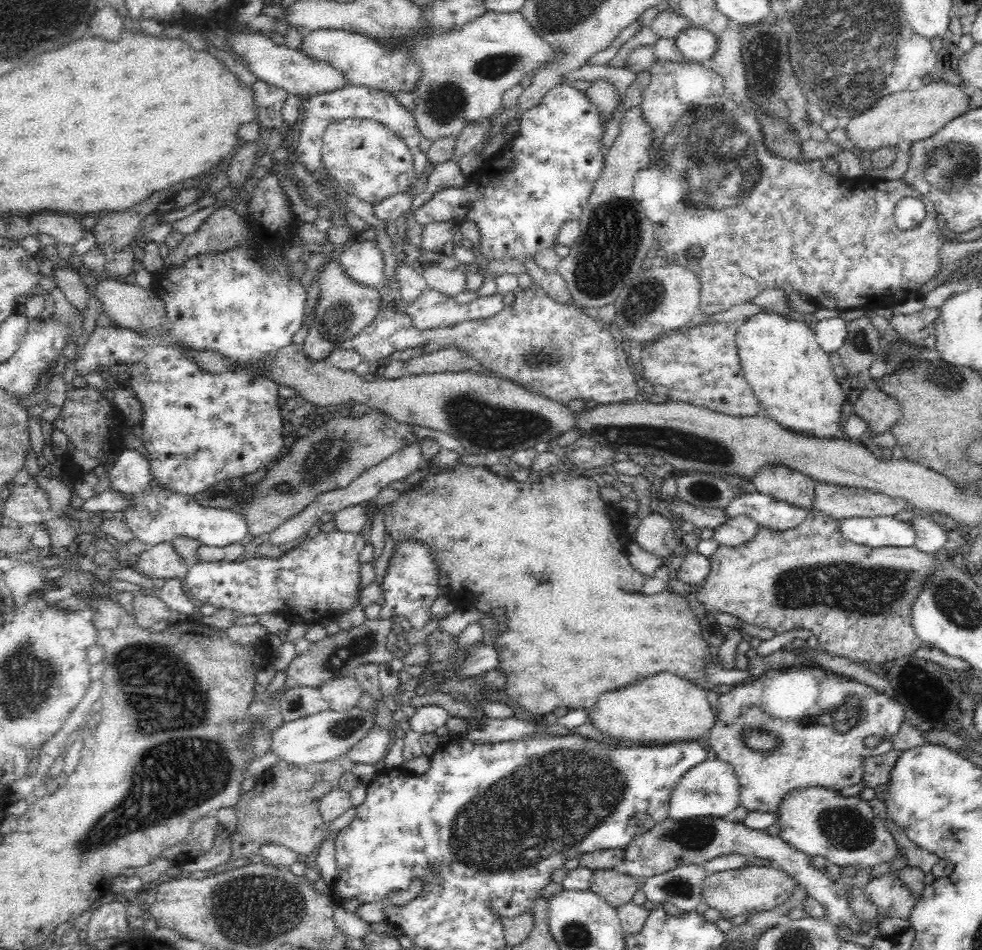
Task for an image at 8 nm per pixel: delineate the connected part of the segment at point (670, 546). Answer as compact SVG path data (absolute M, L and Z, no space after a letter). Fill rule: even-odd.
M653 509L640 520L633 534L635 541L646 551L668 558L678 543L678 536L672 527L671 517L661 509Z

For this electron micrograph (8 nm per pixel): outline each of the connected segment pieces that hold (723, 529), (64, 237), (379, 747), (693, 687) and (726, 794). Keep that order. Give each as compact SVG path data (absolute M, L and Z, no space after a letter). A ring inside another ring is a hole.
M742 514L729 518L718 528L714 528L713 538L722 546L740 546L750 542L758 534L759 526L749 516Z
M28 216L33 231L54 236L57 242L66 246L74 246L87 233L80 225L77 216Z
M376 724L361 742L348 750L346 756L351 760L351 764L374 764L383 760L385 754L388 753L391 740L389 731Z
M668 672L602 694L592 712L587 713L590 723L608 736L632 742L656 740L656 745L697 741L712 730L715 721L715 713L706 699L706 689L692 681L688 684L688 679Z
M710 756L682 775L669 798L669 817L684 820L694 817L725 817L740 802L739 782L733 766Z

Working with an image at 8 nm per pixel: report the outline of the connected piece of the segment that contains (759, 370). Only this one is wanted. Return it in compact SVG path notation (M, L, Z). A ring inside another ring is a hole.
M760 312L737 324L735 343L745 379L754 391L759 407L766 410L771 419L783 429L806 437L830 439L841 436L840 416L845 394L833 373L829 353L821 349L810 326L803 320L788 319L785 314Z

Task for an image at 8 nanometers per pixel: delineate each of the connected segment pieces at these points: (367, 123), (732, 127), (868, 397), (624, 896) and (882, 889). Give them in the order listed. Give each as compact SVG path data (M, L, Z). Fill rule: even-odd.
M341 119L325 131L322 162L326 172L346 191L368 204L405 192L415 183L414 158L409 147L380 122L369 119Z
M654 61L650 68L651 79L642 92L641 110L644 121L653 129L653 140L649 153L649 165L640 170L634 178L633 200L644 209L645 215L652 221L653 235L662 246L666 253L668 264L679 264L686 269L694 272L700 281L700 304L699 312L716 314L736 306L740 303L749 302L759 292L768 288L782 288L786 293L802 292L813 299L816 308L828 308L828 310L843 311L844 309L863 309L875 311L876 309L892 308L900 304L901 301L910 296L918 295L918 288L930 282L938 272L942 262L940 260L940 249L948 238L938 228L936 221L937 210L935 206L926 197L918 191L904 185L900 179L894 181L875 180L870 177L858 177L848 179L842 176L830 176L823 169L823 163L820 159L811 162L780 160L776 155L768 153L764 145L764 137L760 132L760 125L756 120L756 115L752 117L751 110L739 110L736 103L725 93L723 80L714 69L708 64L701 64L694 61L686 62L666 62ZM902 198L916 198L921 200L925 206L924 220L912 230L902 230L896 225L894 210L896 202ZM693 248L702 248L702 258L700 260L689 260L687 253Z
M873 386L861 391L854 406L854 412L866 422L867 432L872 436L890 430L901 416L898 400Z
M596 869L591 879L589 891L602 897L614 908L632 901L632 897L641 887L637 877L620 874L614 869Z
M888 873L870 880L864 894L876 905L877 916L884 918L903 918L909 920L917 898L910 888L900 881L896 874Z

